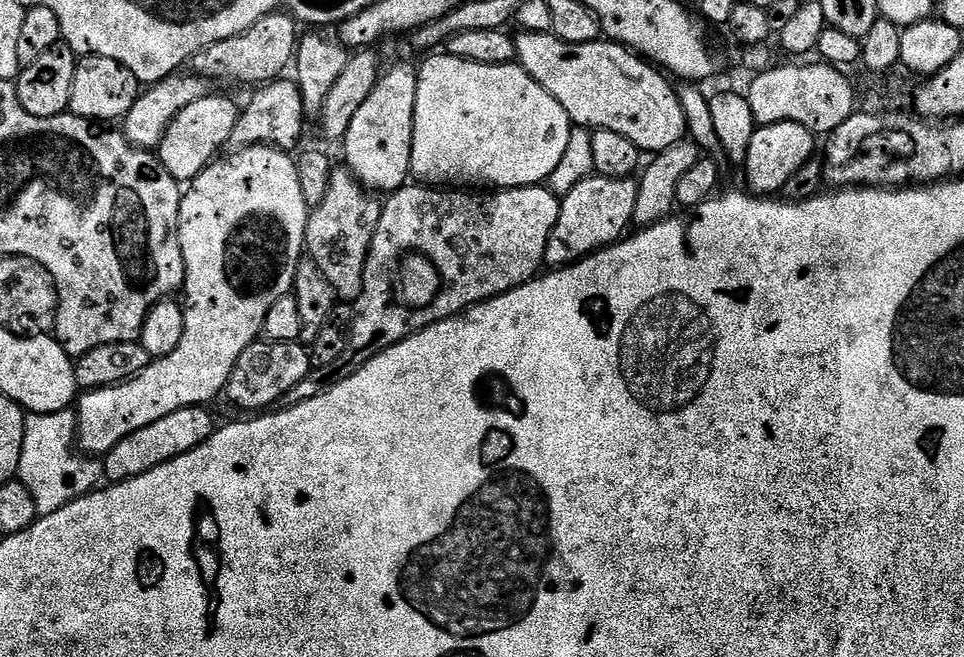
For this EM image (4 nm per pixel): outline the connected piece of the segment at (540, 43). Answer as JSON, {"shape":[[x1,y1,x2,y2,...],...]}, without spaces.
{"shape":[[521,31,519,35,515,37,514,43,520,67,526,70,526,74,530,74,530,78,534,78,534,82,538,82,538,86,545,88,556,99,558,106,566,110,573,125,589,130,614,130,616,134,622,134,622,138,630,138,630,142,634,142,634,146,638,146,644,154,661,152,685,139,684,111,677,89,672,89,673,81,659,67,653,66,632,49,614,44,607,38,571,44,562,42,551,32]]}

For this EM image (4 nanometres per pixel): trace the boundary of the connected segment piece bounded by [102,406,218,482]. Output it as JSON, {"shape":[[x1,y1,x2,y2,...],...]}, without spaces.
{"shape":[[204,406,194,408,183,408,174,410,174,414,166,414,166,418,158,418,158,422,150,422,150,426,142,426,142,430,134,430,126,438,118,442,103,457,104,480,108,482,119,482,138,478,206,442,212,433,216,431,217,421,212,421,209,409]]}

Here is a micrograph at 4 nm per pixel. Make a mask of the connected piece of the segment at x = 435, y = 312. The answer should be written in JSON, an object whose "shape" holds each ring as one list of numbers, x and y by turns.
{"shape":[[412,187,400,188,383,201,378,230,374,234,374,242,368,248,362,294,354,302,356,321,352,324,352,336,350,332,342,354,338,354,330,366,322,366,302,378,294,390,285,394,285,405,301,404,326,394,334,386,346,382,346,378,353,376,358,369,366,366,366,362,390,346,400,343,415,332,421,332,423,328,473,308,476,304,493,300,496,296,530,283,545,267,544,255,550,234,558,222,561,201,561,197,553,194,548,187,488,190,485,191,488,192,485,196,479,196,476,193,479,191,476,190]]}

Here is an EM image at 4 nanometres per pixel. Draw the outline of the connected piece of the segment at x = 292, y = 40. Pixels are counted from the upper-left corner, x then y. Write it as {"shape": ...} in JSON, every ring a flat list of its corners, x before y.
{"shape":[[281,10,263,16,250,30,238,34,234,38,226,38,197,56,192,57,190,68,195,75,204,77,209,82,229,80,232,84,252,84,263,86,289,71,296,55,298,43,298,24,289,13]]}

